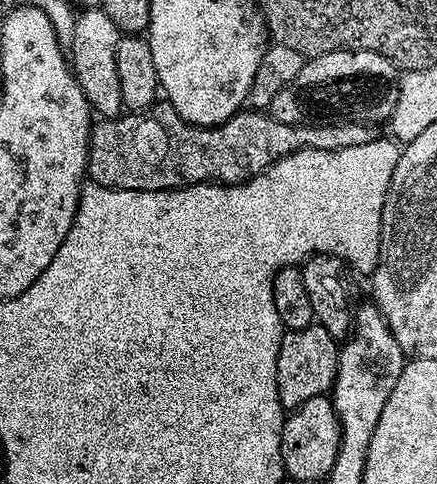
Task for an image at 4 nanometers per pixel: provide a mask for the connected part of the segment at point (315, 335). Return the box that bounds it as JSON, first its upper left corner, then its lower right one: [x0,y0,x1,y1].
[276,325,339,408]

